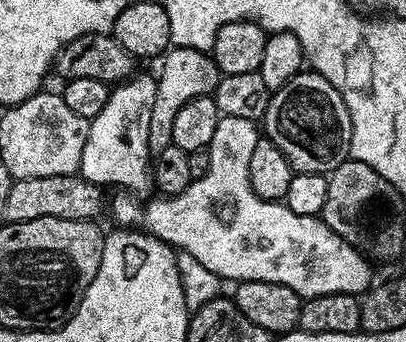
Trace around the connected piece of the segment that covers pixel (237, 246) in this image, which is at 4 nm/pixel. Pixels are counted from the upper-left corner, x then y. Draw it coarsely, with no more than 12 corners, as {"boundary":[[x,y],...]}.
{"boundary":[[220,119],[207,172],[142,227],[220,281],[372,287],[319,216],[249,186],[256,121]]}

